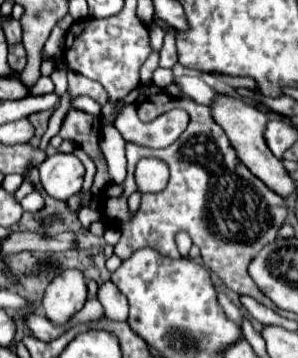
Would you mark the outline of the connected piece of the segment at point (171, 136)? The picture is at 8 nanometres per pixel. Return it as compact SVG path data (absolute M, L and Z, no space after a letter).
M131 103L123 107L123 111L115 121L115 127L119 129L121 137L127 143L160 149L171 145L185 131L187 123L189 123L189 115L181 109L167 111L149 123L141 123L135 105Z

